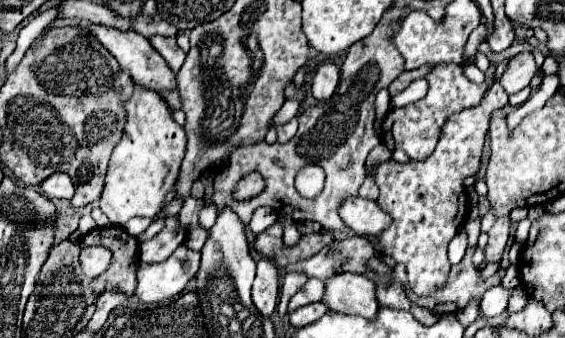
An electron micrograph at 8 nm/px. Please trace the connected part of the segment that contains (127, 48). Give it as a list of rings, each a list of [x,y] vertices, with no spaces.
[[[90,26],[88,30],[96,34],[98,42],[102,42],[102,46],[108,48],[108,52],[118,60],[118,64],[122,66],[122,70],[128,72],[128,74],[134,78],[136,84],[160,92],[172,110],[180,110],[180,108],[182,108],[180,94],[178,94],[176,74],[174,74],[172,68],[166,64],[166,60],[152,48],[152,44],[150,44],[148,38],[142,38],[142,34],[130,34],[130,32],[122,34],[122,32],[110,30],[108,26]]]

